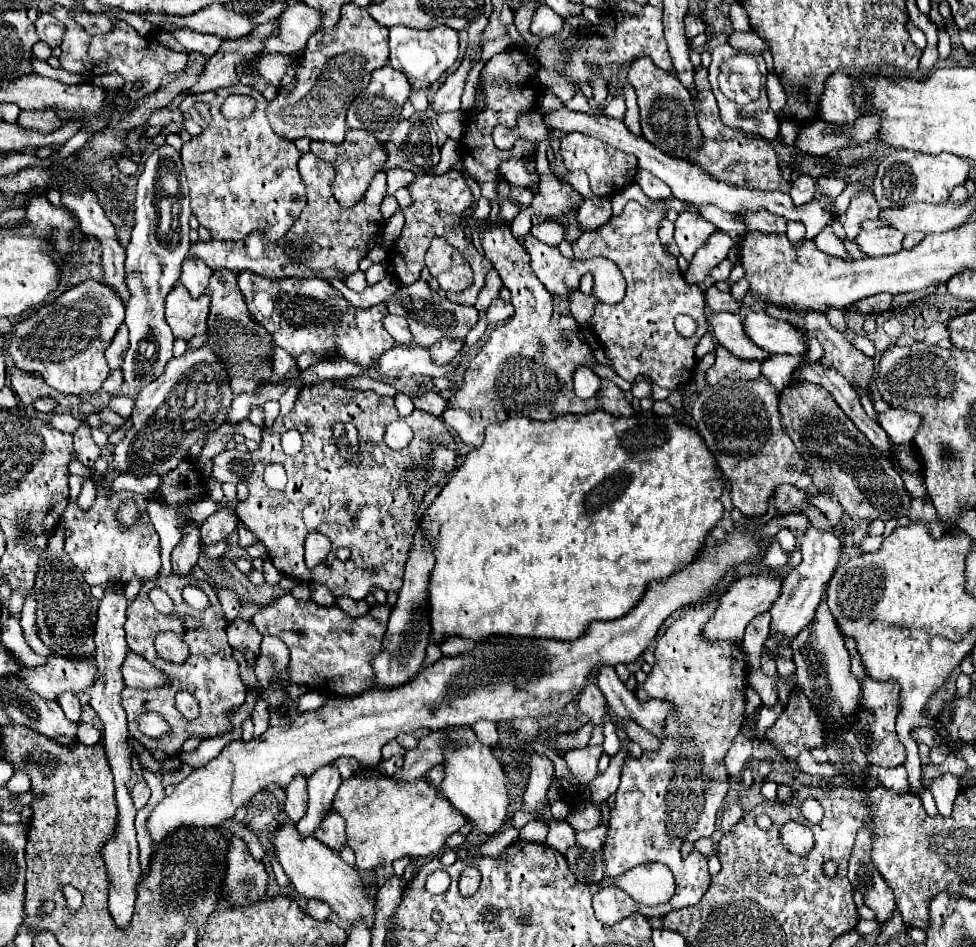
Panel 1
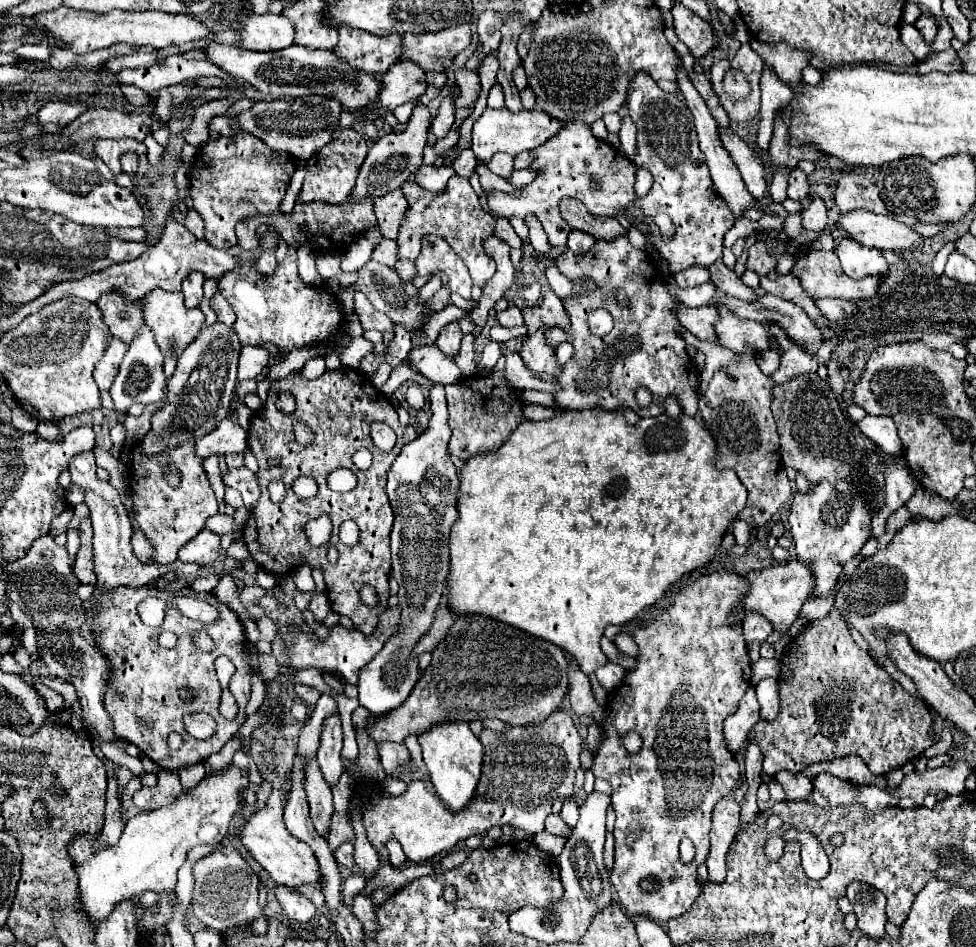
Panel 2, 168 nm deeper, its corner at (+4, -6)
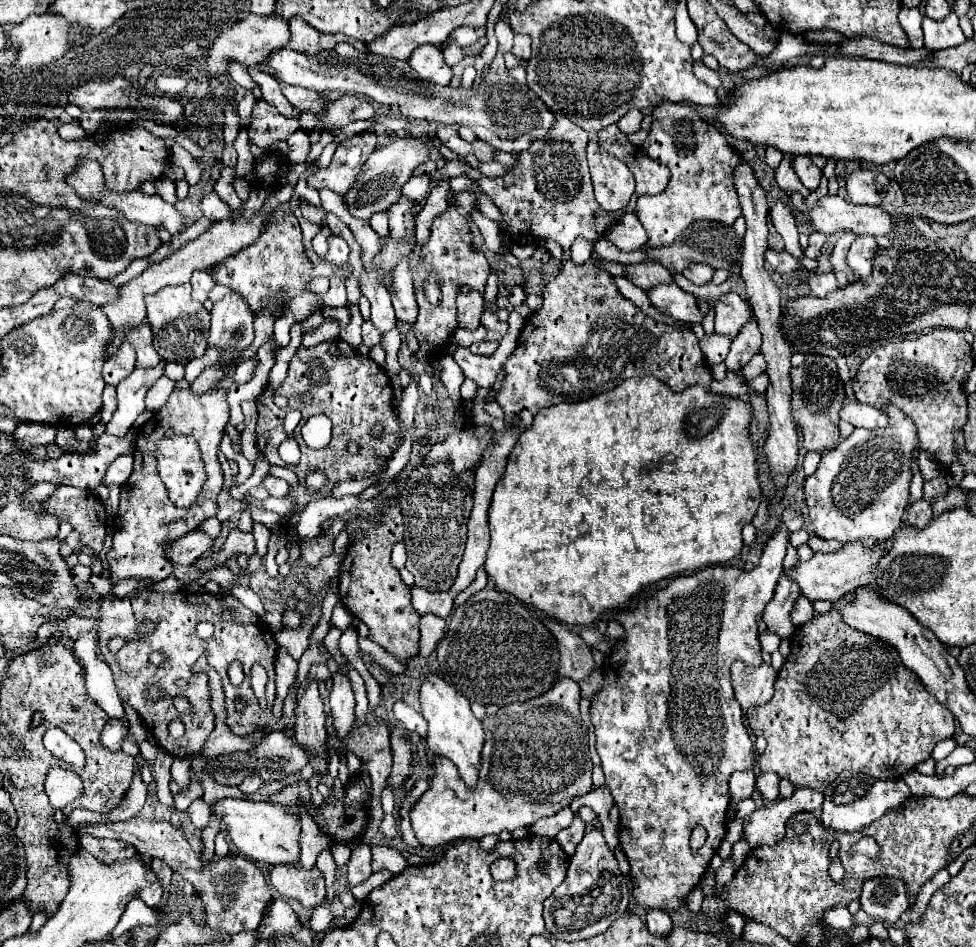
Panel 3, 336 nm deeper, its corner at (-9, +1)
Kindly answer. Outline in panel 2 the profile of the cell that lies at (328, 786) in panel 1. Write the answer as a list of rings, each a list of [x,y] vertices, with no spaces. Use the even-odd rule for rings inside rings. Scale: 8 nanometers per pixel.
[[[338,713],[324,719],[324,727],[320,733],[320,747],[316,753],[316,759],[322,767],[322,775],[328,781],[328,785],[334,785],[342,775],[342,725]]]

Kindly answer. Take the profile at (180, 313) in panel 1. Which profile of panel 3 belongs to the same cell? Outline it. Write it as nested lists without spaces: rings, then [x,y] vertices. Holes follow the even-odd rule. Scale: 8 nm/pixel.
[[[191,284],[181,286],[165,286],[159,292],[145,298],[147,302],[147,318],[153,326],[153,344],[161,358],[167,362],[187,364],[193,358],[201,358],[205,354],[207,336],[209,336],[209,312],[201,302],[191,298]]]

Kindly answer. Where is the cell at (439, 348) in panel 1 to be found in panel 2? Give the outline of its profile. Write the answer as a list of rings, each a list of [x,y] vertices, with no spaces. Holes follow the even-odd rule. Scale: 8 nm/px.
[[[454,321],[454,323],[448,323],[446,327],[442,327],[438,339],[436,339],[436,347],[440,347],[440,351],[444,351],[446,355],[456,355],[456,351],[460,349],[460,343],[462,343],[462,337],[464,333],[460,331],[460,325]]]

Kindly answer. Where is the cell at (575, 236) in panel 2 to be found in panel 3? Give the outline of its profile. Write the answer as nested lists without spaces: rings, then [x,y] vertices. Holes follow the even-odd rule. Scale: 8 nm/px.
[[[575,240],[571,248],[571,260],[583,264],[585,260],[589,260],[591,252],[593,252],[593,244],[589,244],[589,240]]]

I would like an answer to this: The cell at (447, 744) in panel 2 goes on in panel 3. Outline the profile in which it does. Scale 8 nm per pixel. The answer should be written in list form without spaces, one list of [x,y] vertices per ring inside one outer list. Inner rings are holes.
[[[429,676],[421,686],[421,714],[429,724],[427,728],[429,752],[433,756],[449,758],[457,766],[459,776],[467,784],[467,788],[475,788],[479,778],[485,734],[483,734],[481,722],[471,712],[471,704],[465,700],[465,696],[457,694],[457,690],[451,684],[447,684],[441,676]]]

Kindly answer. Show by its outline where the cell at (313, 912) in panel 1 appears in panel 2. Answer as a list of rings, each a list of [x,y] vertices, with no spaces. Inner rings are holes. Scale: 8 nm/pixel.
[[[274,885],[272,887],[278,903],[282,905],[282,909],[286,911],[286,915],[290,917],[290,921],[298,921],[298,923],[306,923],[316,915],[316,907],[300,893],[296,893],[294,889],[286,887],[286,885]]]

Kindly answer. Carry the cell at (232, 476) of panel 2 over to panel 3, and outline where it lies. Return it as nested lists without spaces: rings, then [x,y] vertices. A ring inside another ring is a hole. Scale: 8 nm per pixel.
[[[267,476],[261,486],[271,494],[271,496],[285,496],[289,492],[289,484],[281,478],[275,478],[275,476]]]

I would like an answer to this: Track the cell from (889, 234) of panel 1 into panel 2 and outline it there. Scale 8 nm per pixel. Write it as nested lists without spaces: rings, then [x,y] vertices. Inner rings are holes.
[[[840,239],[836,255],[842,263],[842,271],[852,279],[864,279],[868,275],[880,275],[888,271],[888,263],[874,247],[864,247],[854,239]]]

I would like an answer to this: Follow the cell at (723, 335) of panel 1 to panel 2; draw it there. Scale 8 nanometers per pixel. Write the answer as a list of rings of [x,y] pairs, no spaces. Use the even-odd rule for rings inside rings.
[[[676,305],[672,309],[676,319],[680,321],[682,327],[686,327],[692,335],[696,335],[702,341],[712,341],[716,343],[716,333],[712,331],[712,323],[716,323],[716,307],[714,305],[704,305],[704,307],[686,307],[686,305]]]

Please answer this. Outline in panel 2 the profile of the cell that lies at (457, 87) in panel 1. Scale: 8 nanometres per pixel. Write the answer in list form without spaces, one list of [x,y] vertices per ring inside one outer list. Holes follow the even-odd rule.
[[[418,103],[416,109],[412,111],[412,117],[408,121],[408,127],[404,133],[384,135],[368,149],[368,155],[366,155],[360,171],[358,171],[356,185],[350,191],[350,199],[352,201],[360,201],[364,197],[376,199],[376,197],[382,197],[382,195],[392,193],[394,189],[402,187],[402,183],[408,181],[418,171],[418,167],[422,165],[422,149],[426,145],[428,127],[430,127],[430,111],[428,111],[428,107]]]

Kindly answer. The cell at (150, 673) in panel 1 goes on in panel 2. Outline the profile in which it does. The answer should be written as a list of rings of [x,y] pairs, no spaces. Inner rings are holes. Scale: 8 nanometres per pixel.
[[[42,535],[32,543],[26,557],[6,563],[4,571],[8,575],[6,593],[26,615],[30,615],[36,627],[42,659],[46,661],[50,675],[60,677],[76,687],[86,725],[96,731],[100,739],[114,741],[116,735],[112,719],[102,707],[102,697],[108,683],[108,663],[104,663],[104,657],[92,643],[92,635],[84,619],[82,599],[76,595],[78,579],[72,573],[66,549],[58,547],[52,535]]]

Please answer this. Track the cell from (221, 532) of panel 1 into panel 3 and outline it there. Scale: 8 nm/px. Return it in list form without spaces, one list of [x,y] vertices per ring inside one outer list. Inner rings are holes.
[[[195,530],[179,538],[177,542],[169,542],[165,554],[173,564],[191,566],[193,560],[197,560],[197,556],[205,556],[213,552],[213,546],[215,546],[215,538],[211,538],[201,530]]]

